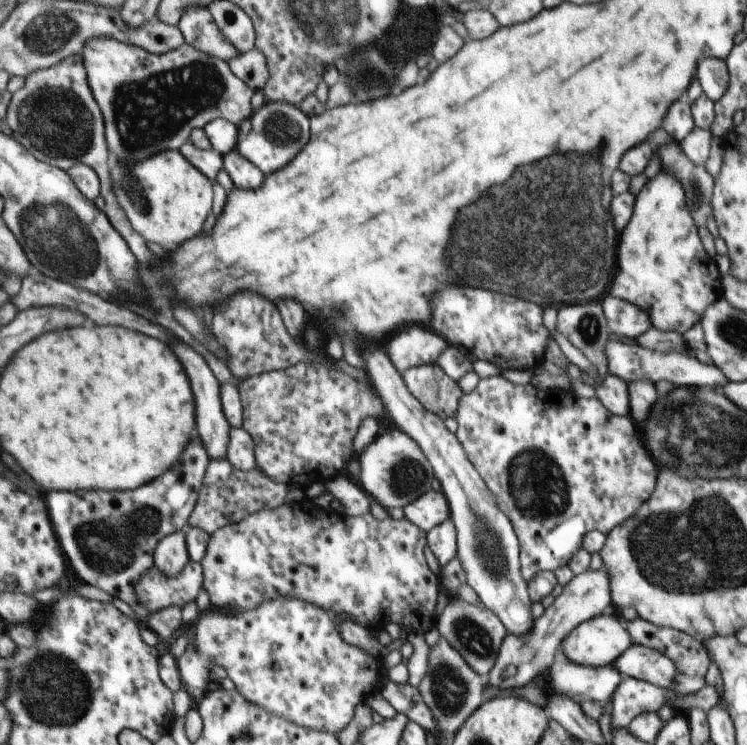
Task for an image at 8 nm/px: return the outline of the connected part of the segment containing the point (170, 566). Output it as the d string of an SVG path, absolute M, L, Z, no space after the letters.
M187 532L171 534L157 548L155 566L168 576L180 576L192 561Z

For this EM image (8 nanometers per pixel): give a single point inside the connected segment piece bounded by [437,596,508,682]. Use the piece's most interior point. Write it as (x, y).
(476, 633)

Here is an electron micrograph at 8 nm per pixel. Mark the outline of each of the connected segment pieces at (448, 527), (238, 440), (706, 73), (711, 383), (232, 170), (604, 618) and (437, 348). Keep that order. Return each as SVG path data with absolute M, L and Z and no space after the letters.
M444 521L441 525L427 532L427 542L432 554L442 566L454 560L457 555L457 527L450 521Z
M230 427L230 446L226 458L238 470L250 472L259 469L256 460L256 441L249 431Z
M705 58L698 65L698 82L710 100L720 100L730 84L726 61L720 58Z
M610 337L604 346L604 356L606 356L609 373L625 380L628 384L646 379L650 382L664 379L673 382L676 387L712 387L722 391L722 388L729 382L726 375L716 365L702 363L691 353L663 353L648 350L646 347L636 344L630 346L626 342Z
M234 150L223 155L225 160L225 170L230 175L234 188L240 190L258 190L261 188L262 182L265 182L265 173L260 167L254 166L248 158L244 158L242 154Z
M611 608L608 612L604 612L578 625L565 638L564 644L561 645L559 655L579 665L591 667L606 666L606 664L616 662L628 650L630 644L632 644L632 638L630 638L629 631L622 628L620 618L614 614Z
M410 326L410 330L402 330L402 334L396 334L386 342L388 358L398 372L435 363L450 347L444 336L421 326Z

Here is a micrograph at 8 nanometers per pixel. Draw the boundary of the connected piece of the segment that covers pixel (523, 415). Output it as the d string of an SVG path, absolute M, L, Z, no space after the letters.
M500 374L480 379L478 386L472 392L464 393L458 402L458 410L456 410L454 418L458 422L458 430L455 433L458 442L464 446L468 460L478 470L478 474L484 478L486 486L496 496L498 508L510 518L510 522L517 532L518 542L520 542L520 570L522 578L526 581L541 571L555 571L560 566L568 565L573 560L574 554L582 549L586 534L593 531L608 534L610 530L632 518L650 496L653 496L656 474L658 474L656 464L654 464L656 460L652 460L648 456L648 450L644 450L630 417L614 416L614 413L609 411L596 397L578 397L573 391L543 390L531 384L522 386L510 382L505 374Z

